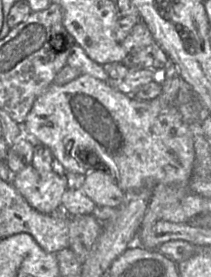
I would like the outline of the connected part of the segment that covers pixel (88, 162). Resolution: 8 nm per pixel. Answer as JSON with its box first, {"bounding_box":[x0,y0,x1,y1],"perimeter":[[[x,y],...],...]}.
{"bounding_box":[22,60,195,194],"perimeter":[[[170,60],[161,71],[160,78],[161,93],[146,101],[138,101],[121,93],[107,82],[87,74],[80,74],[64,85],[52,83],[35,100],[22,124],[23,132],[36,145],[40,144],[50,150],[56,167],[63,173],[86,175],[94,170],[106,170],[126,194],[149,183],[187,183],[192,175],[195,154],[192,128],[184,122],[176,103],[183,81]]]}

